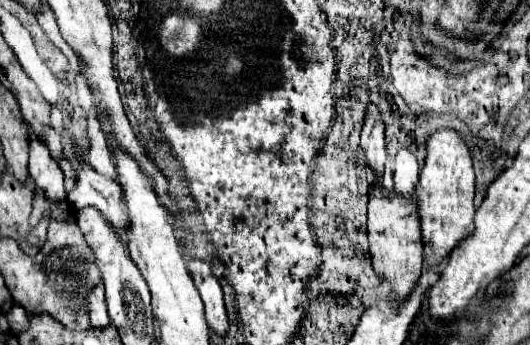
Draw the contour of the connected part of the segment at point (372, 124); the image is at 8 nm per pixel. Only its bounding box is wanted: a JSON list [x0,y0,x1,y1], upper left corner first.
[362,102,386,174]

